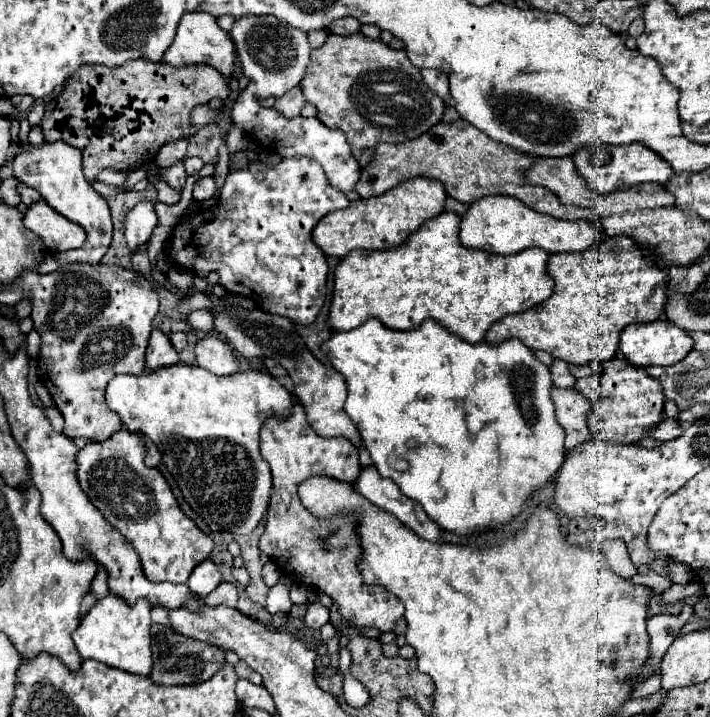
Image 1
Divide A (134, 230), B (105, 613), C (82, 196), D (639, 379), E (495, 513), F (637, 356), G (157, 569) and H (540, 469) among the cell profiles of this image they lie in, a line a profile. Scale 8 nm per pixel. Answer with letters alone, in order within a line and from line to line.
A
B
C
D
E H
F
G

